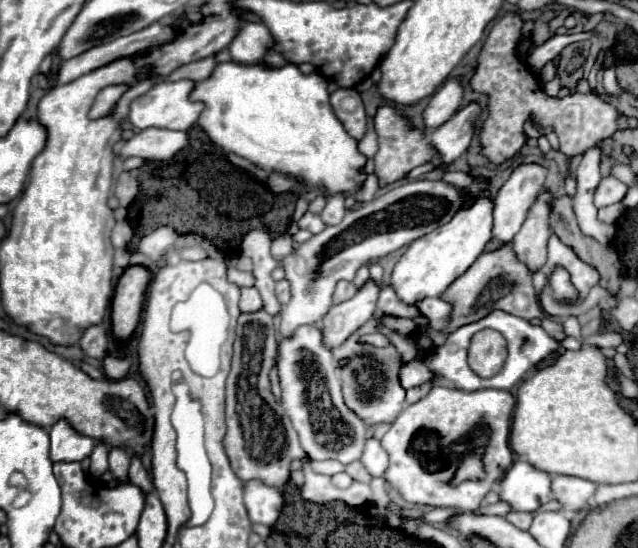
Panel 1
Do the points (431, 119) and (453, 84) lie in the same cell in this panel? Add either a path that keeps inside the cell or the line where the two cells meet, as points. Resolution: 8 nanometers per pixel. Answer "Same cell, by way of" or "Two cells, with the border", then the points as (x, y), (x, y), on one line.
Same cell, by way of (442, 113)

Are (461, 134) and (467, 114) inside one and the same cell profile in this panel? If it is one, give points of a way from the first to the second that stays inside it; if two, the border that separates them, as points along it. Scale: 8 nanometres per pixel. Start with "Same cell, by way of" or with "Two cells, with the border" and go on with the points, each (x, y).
Same cell, by way of (459, 124)

